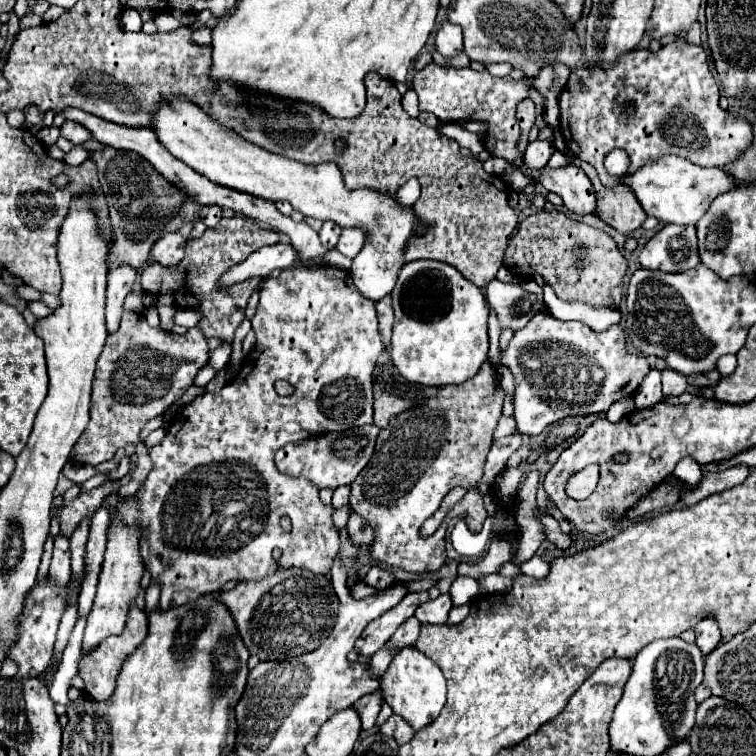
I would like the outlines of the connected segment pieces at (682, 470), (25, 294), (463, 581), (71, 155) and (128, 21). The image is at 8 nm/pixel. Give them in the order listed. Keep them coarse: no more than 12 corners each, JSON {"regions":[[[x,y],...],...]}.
{"regions":[[[692,459],[676,465],[674,475],[694,485],[700,481],[700,465]],[[28,285],[15,287],[16,294],[25,301],[38,301],[42,293]],[[472,577],[452,583],[454,605],[470,603],[478,593]],[[72,147],[64,161],[68,165],[84,163],[90,153],[84,147]],[[126,7],[120,21],[126,31],[140,31],[142,17],[136,9]]]}

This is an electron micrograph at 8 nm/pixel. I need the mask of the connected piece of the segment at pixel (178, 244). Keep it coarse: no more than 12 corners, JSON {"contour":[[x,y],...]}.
{"contour":[[166,233],[152,247],[152,257],[164,267],[182,261],[186,239]]}

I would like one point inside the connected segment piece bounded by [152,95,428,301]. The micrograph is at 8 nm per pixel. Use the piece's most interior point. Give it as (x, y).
(215, 151)

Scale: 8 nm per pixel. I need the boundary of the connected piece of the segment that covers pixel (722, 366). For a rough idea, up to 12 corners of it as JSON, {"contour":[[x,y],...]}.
{"contour":[[736,355],[718,359],[716,371],[722,377],[736,369]]}

